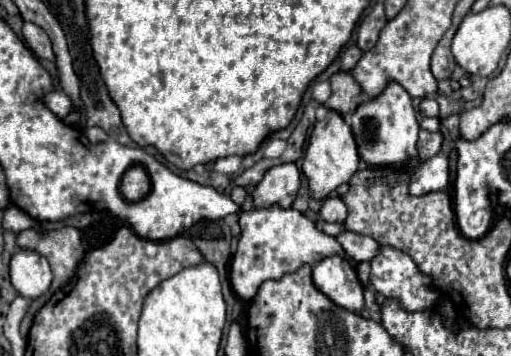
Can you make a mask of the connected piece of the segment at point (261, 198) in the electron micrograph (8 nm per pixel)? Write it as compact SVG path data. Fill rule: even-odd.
M280 164L270 168L262 182L252 192L254 208L268 208L278 204L280 208L290 208L300 188L300 170L290 164Z

